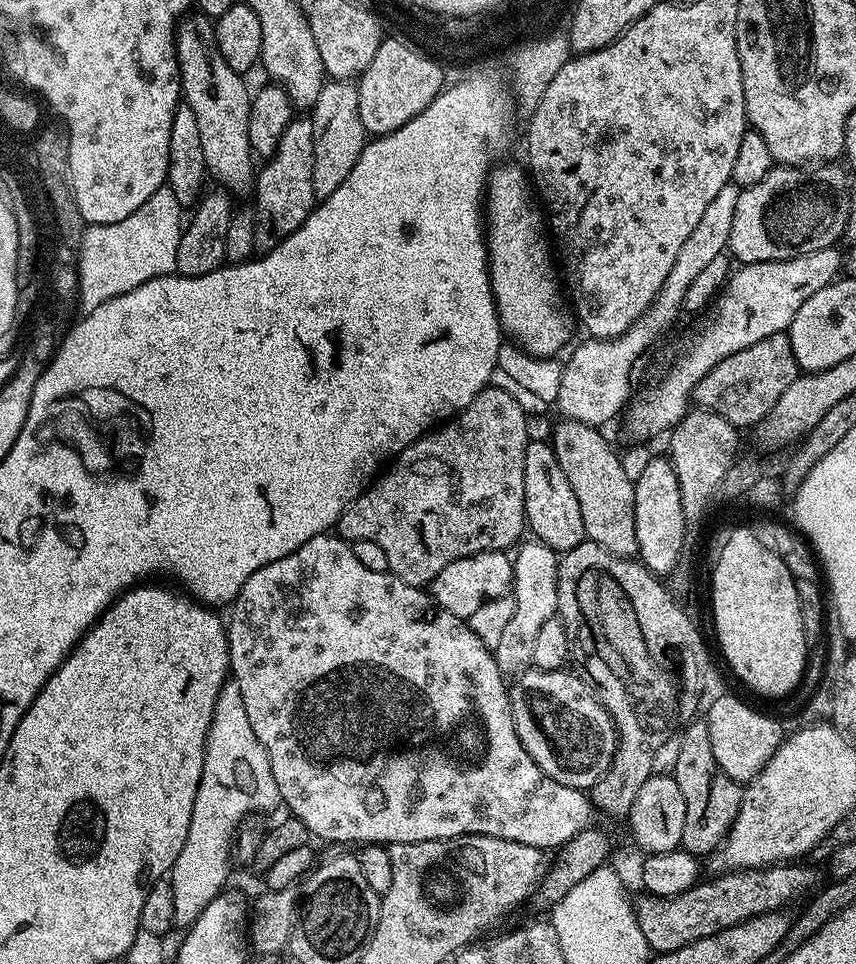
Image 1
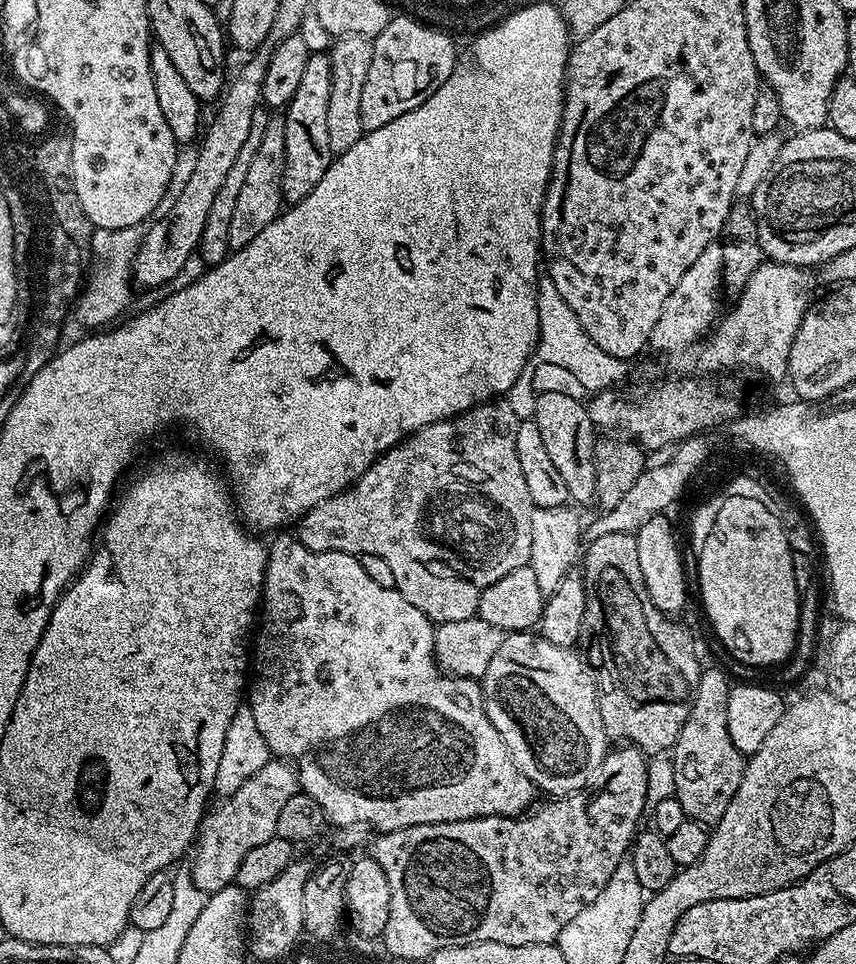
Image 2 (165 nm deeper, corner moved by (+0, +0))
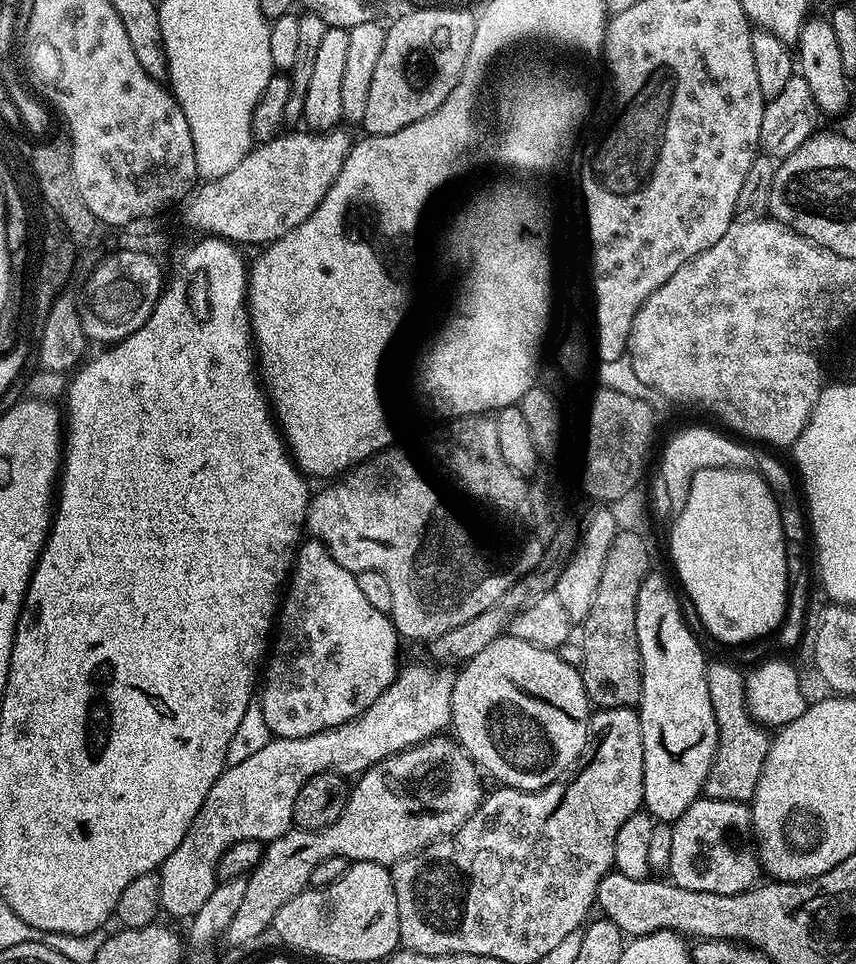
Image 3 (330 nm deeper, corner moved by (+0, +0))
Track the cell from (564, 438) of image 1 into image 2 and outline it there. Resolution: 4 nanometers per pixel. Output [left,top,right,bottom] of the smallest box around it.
[534,393,596,505]

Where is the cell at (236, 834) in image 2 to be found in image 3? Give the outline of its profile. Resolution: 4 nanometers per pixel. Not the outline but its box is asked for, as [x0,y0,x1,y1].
[158,664,456,918]

